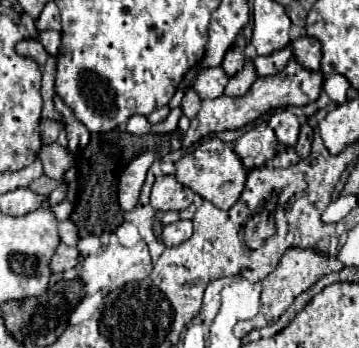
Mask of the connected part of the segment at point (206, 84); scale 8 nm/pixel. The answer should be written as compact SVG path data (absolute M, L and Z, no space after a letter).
M209 67L199 73L193 89L199 93L201 99L215 99L215 97L223 95L227 81L229 81L229 77L221 67Z

